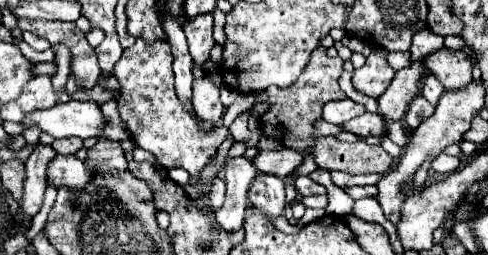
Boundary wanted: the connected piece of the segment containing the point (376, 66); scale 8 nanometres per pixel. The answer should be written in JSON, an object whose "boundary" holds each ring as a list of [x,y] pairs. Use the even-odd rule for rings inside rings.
{"boundary":[[[375,47],[367,57],[367,63],[361,69],[353,71],[353,87],[359,93],[377,99],[389,87],[395,71],[389,67],[385,57],[387,51],[383,51],[383,47]]]}

